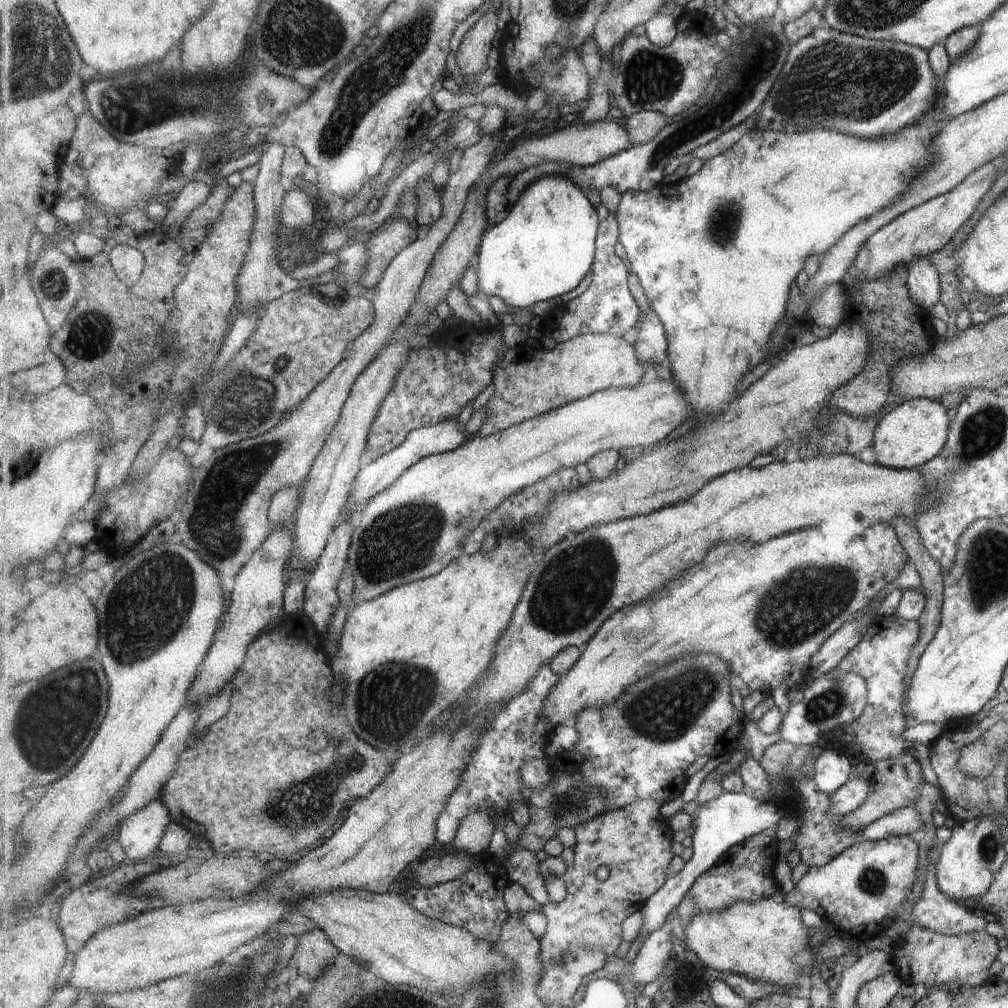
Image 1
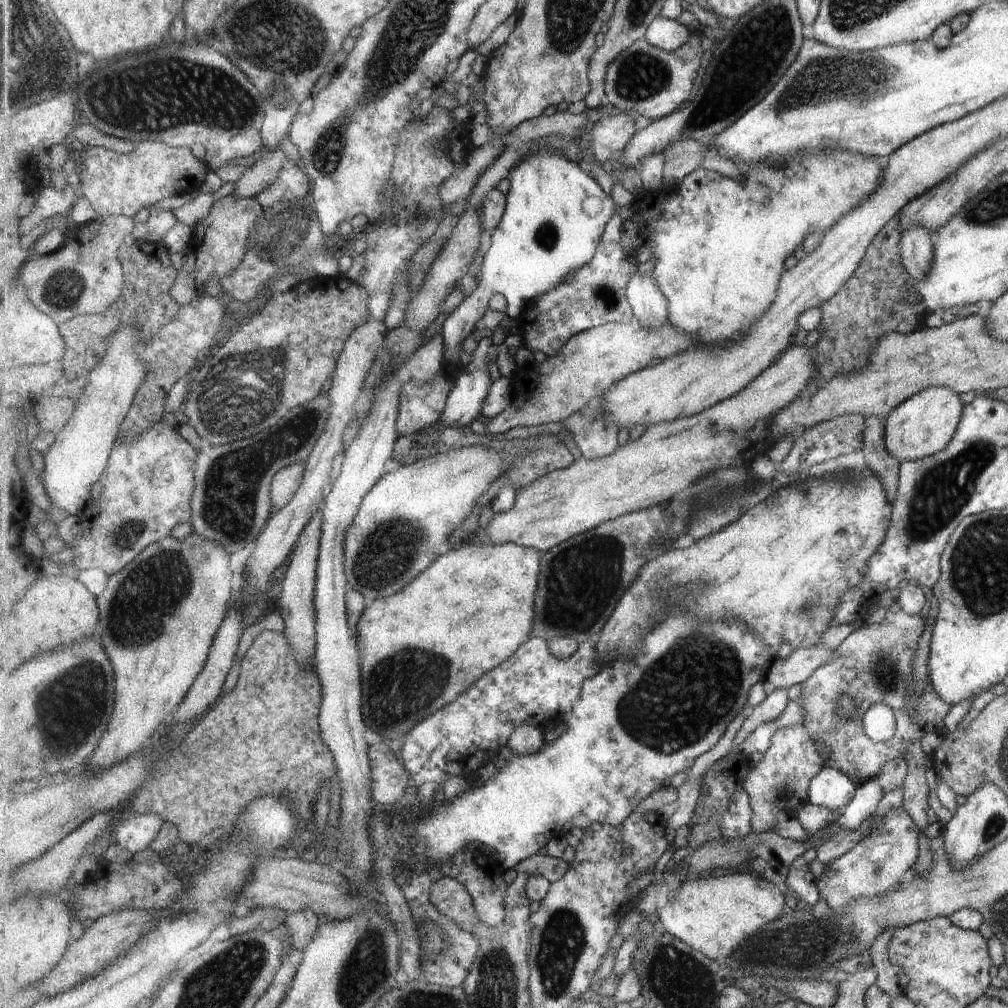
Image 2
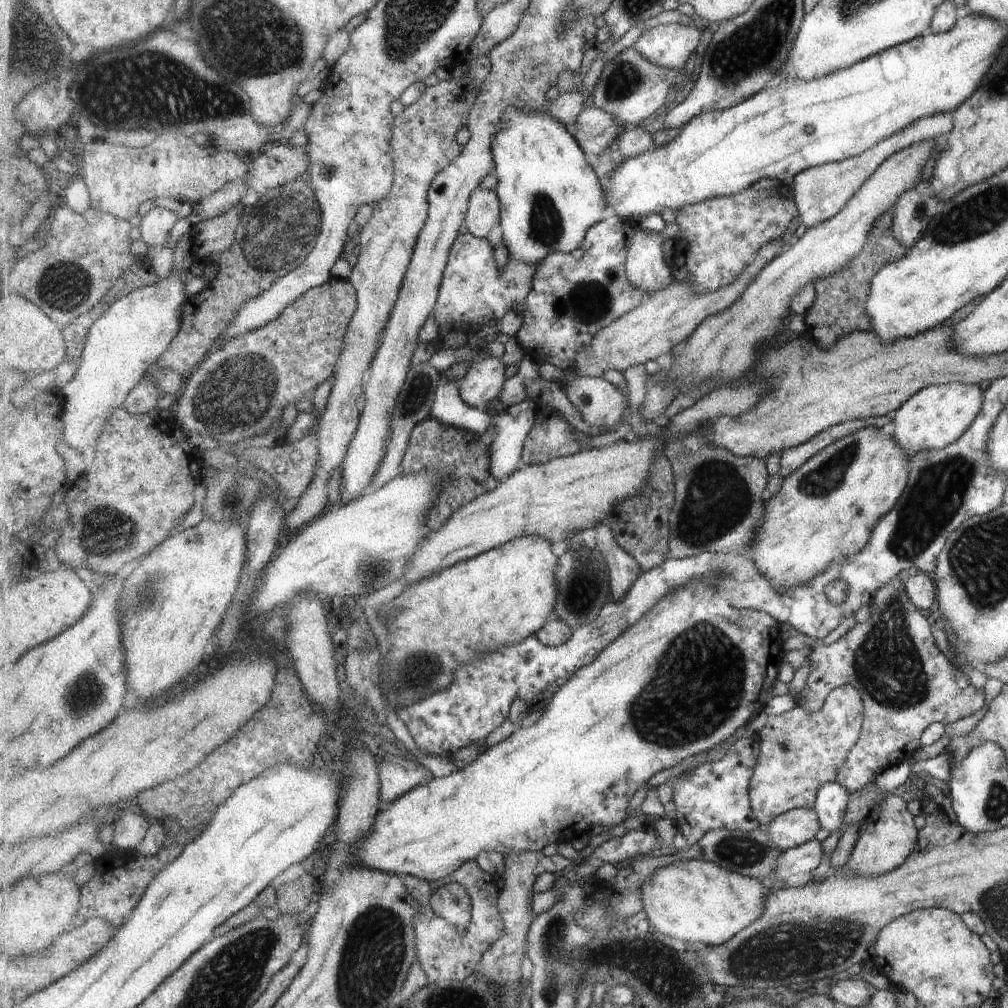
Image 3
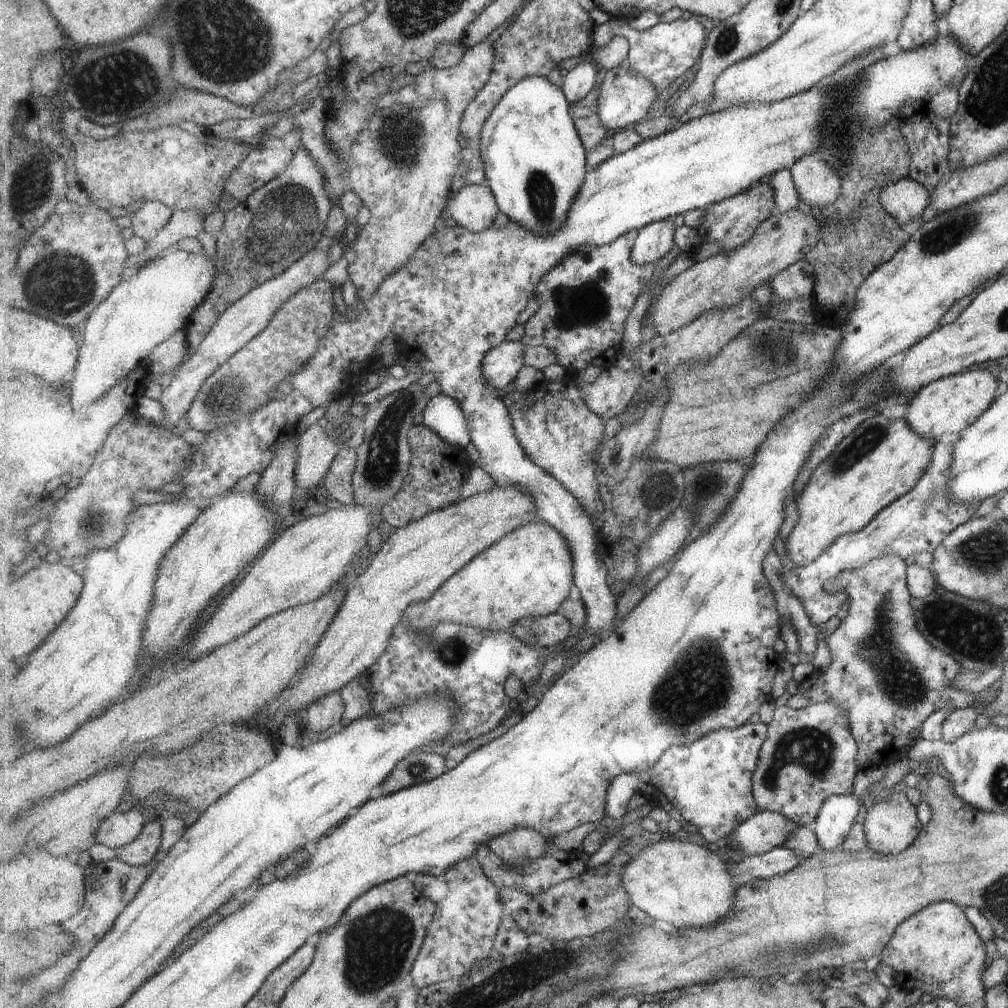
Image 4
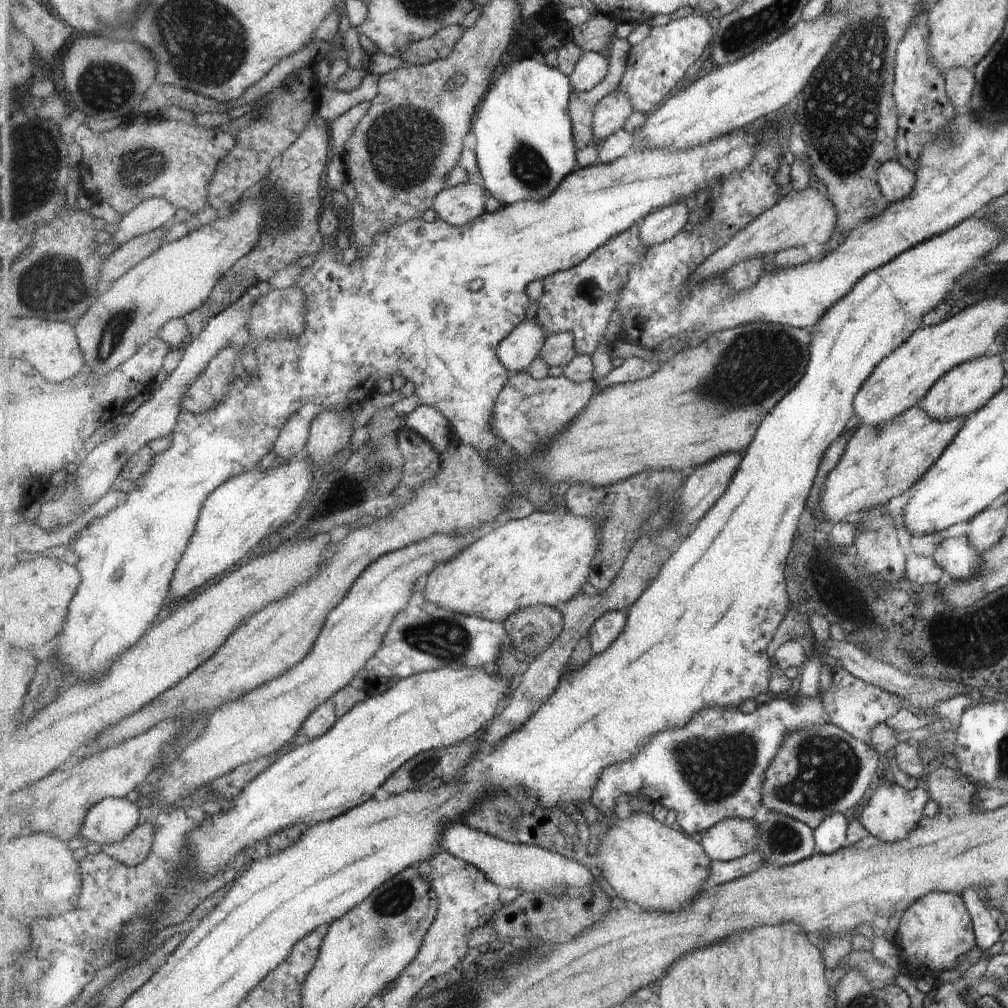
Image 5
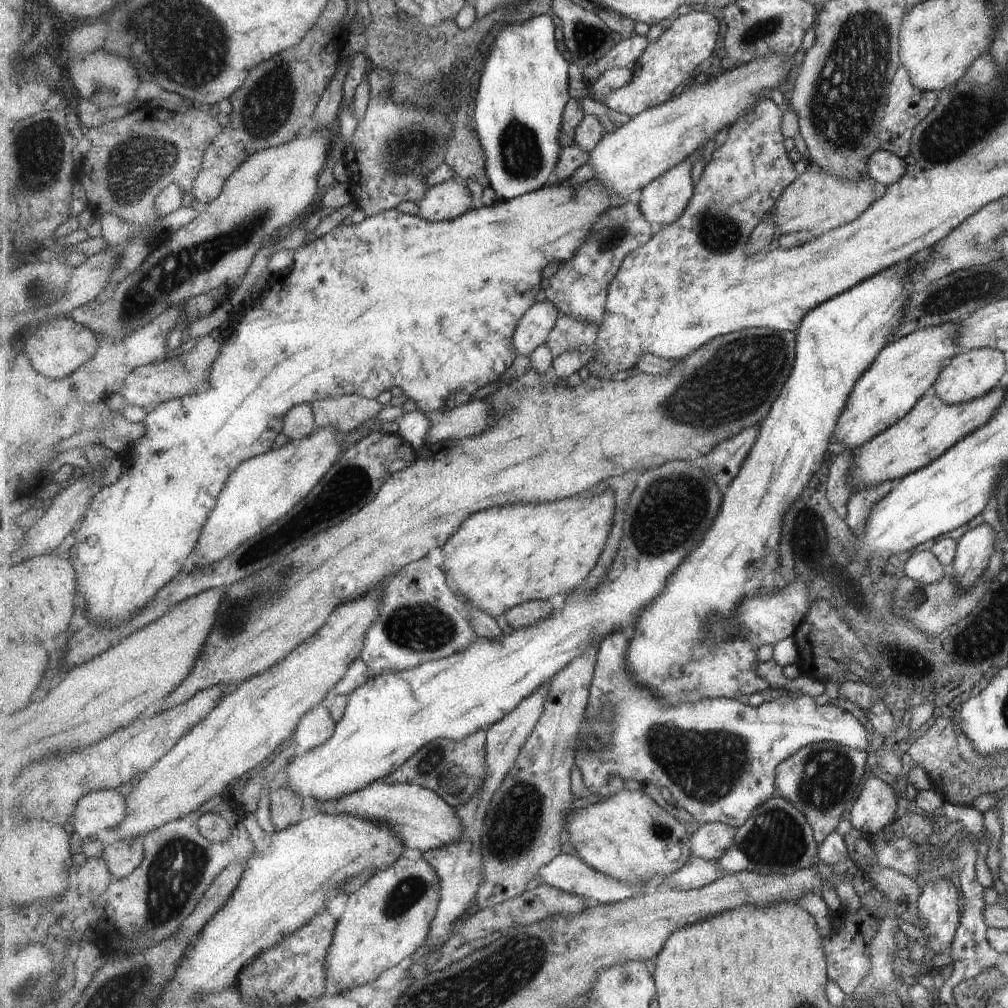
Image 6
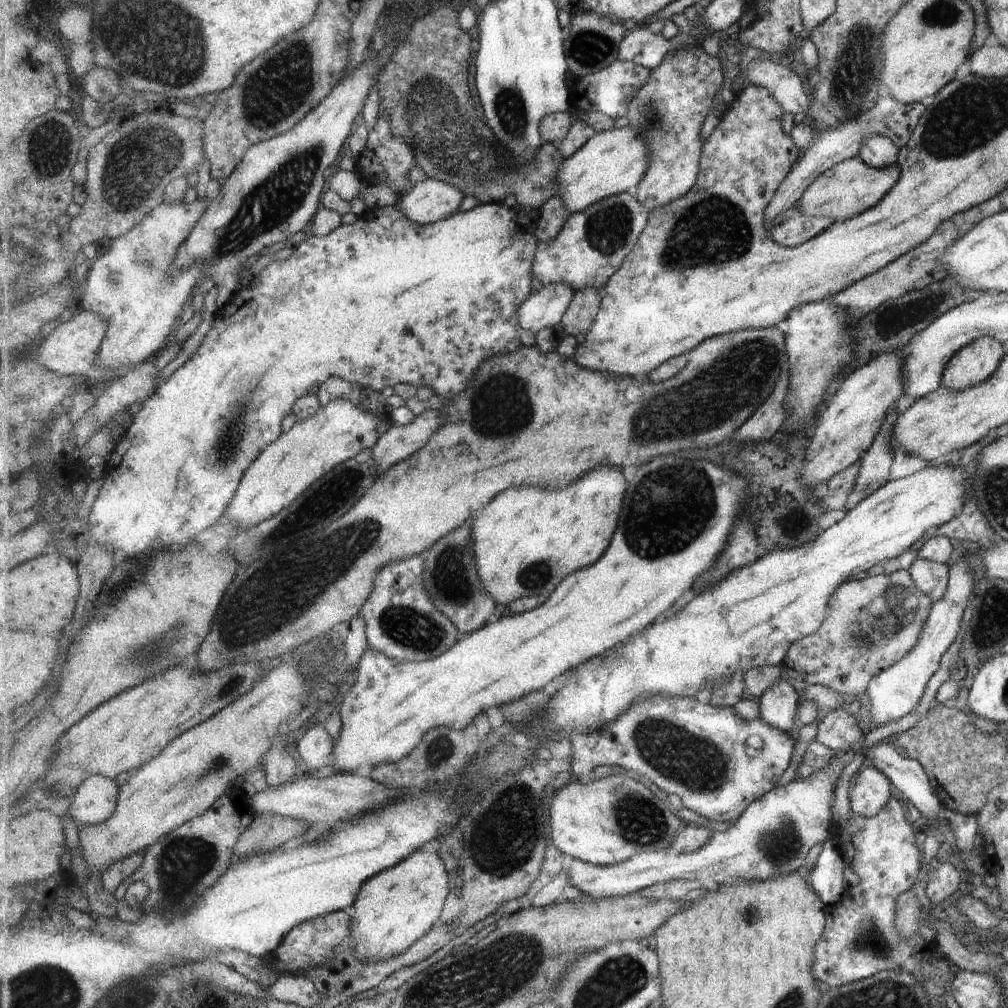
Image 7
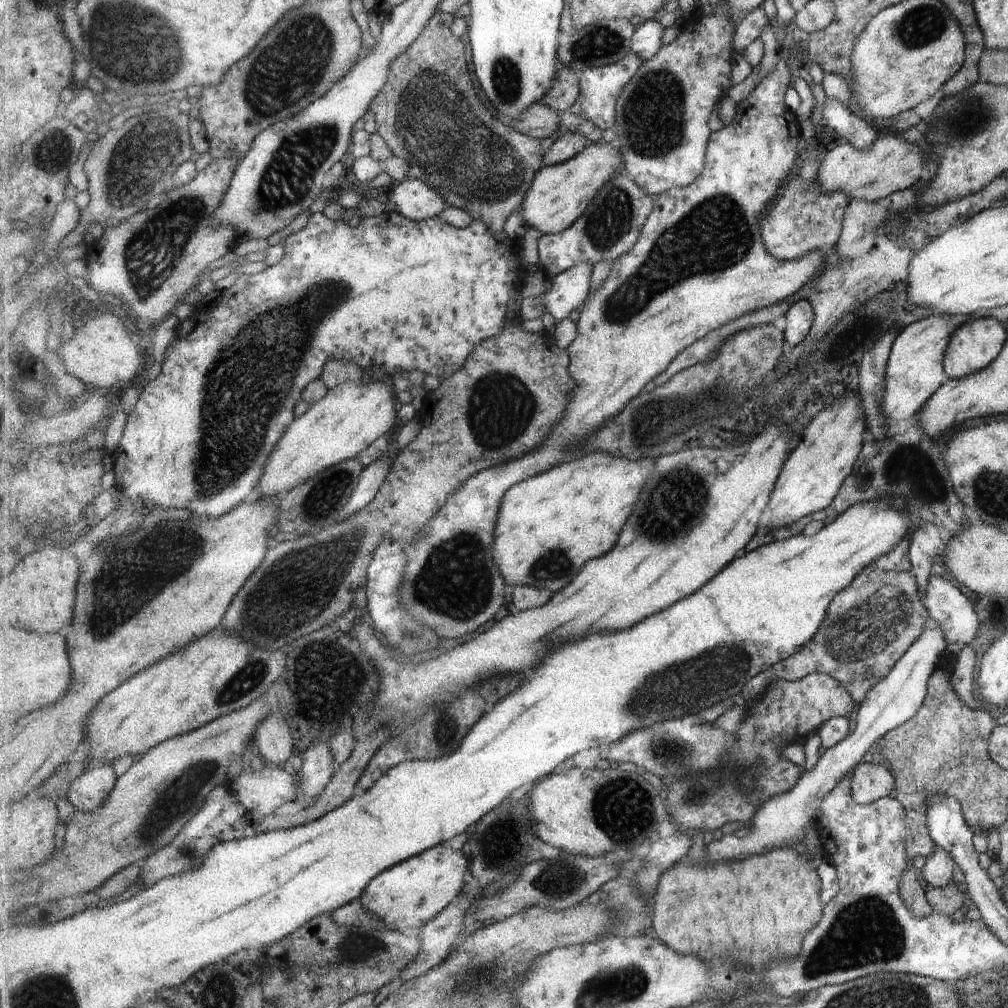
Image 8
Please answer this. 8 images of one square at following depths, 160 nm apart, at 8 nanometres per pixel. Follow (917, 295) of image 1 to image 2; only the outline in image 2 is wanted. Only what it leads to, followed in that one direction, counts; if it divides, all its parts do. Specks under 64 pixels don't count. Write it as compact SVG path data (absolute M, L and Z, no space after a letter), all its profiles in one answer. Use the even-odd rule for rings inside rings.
M909 227L899 237L900 261L911 281L919 281L932 264L929 232L923 227Z

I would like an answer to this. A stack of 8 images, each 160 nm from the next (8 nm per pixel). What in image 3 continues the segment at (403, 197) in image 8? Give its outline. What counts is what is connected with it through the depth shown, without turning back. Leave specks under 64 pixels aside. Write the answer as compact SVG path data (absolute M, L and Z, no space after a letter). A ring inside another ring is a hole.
M479 188L470 198L466 228L476 237L492 239L502 220L502 204L497 191Z

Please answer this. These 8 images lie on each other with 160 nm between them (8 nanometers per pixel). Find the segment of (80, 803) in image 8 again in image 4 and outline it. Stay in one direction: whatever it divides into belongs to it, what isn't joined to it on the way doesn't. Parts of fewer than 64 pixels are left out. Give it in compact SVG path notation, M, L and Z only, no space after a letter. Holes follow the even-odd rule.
M137 811L114 812L102 822L98 830L98 842L109 848L126 847L142 835L147 820Z

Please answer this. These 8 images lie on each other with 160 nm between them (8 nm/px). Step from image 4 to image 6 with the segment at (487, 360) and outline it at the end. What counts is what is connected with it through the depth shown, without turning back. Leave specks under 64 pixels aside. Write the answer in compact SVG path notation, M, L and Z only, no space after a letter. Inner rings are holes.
M547 300L535 303L519 321L512 338L516 354L531 356L535 349L545 345L559 318L557 307Z

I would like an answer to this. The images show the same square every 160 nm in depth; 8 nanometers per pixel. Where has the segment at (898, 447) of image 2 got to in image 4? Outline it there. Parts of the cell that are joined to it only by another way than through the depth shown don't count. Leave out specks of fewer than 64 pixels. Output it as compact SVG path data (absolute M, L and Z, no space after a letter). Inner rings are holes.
M987 370L963 371L962 374L941 377L939 380L923 385L909 400L902 420L925 441L936 442L946 432L957 434L967 425L973 424L977 417L989 408L995 400L996 378Z

